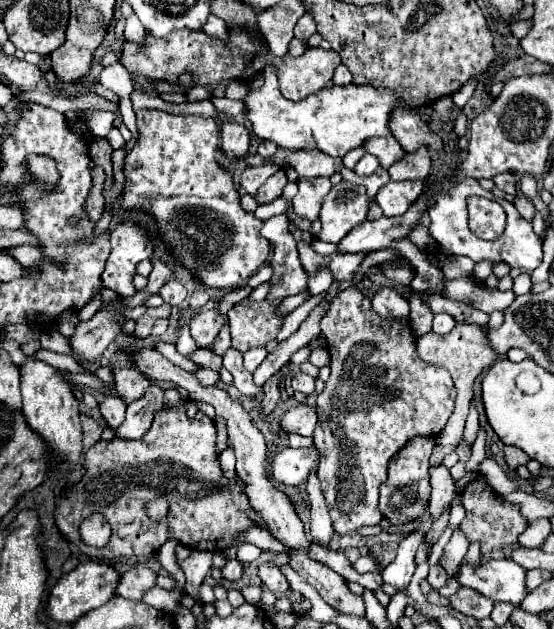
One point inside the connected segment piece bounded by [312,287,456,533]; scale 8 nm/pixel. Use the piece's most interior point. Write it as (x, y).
(380, 395)

